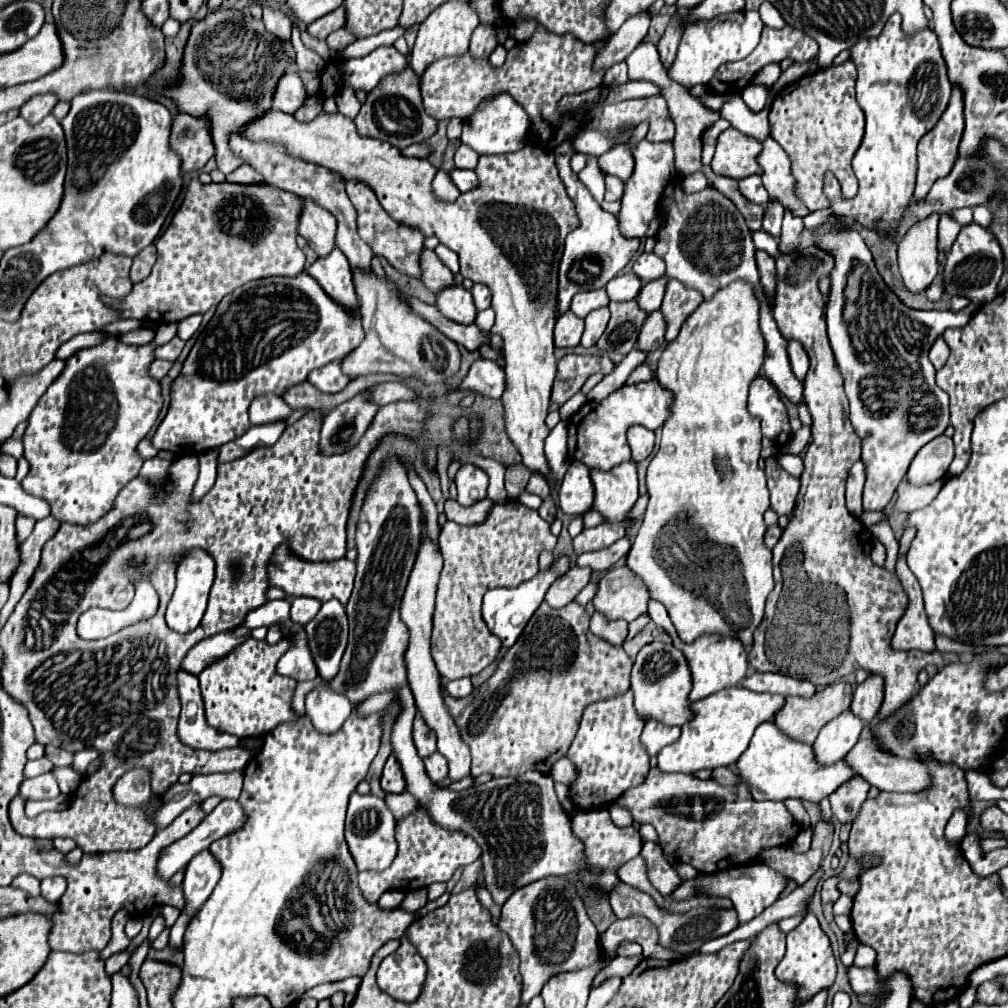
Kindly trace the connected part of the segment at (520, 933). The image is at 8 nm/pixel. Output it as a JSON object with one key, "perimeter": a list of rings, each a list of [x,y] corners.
{"perimeter":[[[547,877],[527,887],[517,889],[501,909],[499,929],[509,935],[515,951],[519,953],[519,973],[523,977],[521,1005],[527,1005],[543,985],[565,971],[577,971],[601,961],[597,943],[597,929],[585,913],[575,881],[561,877]]]}

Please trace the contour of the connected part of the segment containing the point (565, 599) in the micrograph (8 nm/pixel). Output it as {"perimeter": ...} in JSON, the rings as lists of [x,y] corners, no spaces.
{"perimeter":[[[573,567],[563,577],[559,577],[547,591],[545,601],[553,609],[561,609],[575,599],[575,595],[589,583],[591,569],[589,567]]]}

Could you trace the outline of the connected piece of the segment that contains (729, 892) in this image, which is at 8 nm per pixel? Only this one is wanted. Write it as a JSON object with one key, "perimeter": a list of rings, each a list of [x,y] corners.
{"perimeter":[[[753,863],[749,867],[731,867],[713,875],[697,875],[695,879],[685,879],[673,893],[671,893],[671,901],[683,901],[691,895],[713,895],[713,897],[729,897],[735,905],[735,909],[739,911],[739,923],[745,925],[749,923],[753,917],[761,915],[771,903],[775,903],[779,899],[779,893],[785,889],[787,885],[787,877],[783,877],[781,873],[773,871],[771,867],[767,867],[765,863]]]}

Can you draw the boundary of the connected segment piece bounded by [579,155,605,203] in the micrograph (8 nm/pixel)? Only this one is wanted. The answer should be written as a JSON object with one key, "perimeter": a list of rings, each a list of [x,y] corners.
{"perimeter":[[[587,155],[587,165],[585,169],[579,173],[579,179],[585,183],[585,187],[591,191],[591,195],[595,197],[597,203],[603,201],[603,193],[605,193],[605,183],[603,183],[603,173],[599,169],[597,157]]]}

